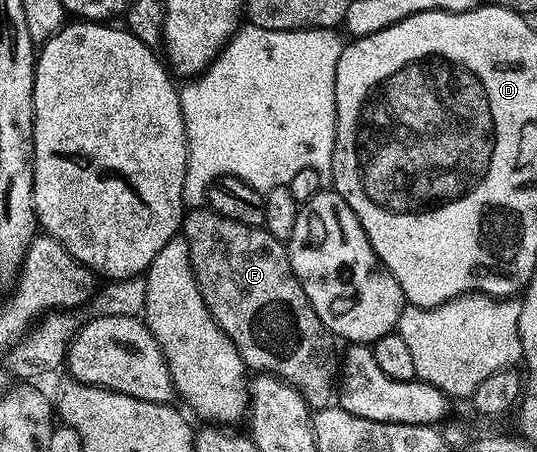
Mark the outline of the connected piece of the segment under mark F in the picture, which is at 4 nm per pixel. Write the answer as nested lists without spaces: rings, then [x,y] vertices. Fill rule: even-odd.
[[[206,205],[190,208],[184,214],[181,235],[189,245],[191,267],[195,271],[195,280],[199,286],[199,292],[203,295],[205,305],[209,309],[211,316],[214,317],[216,325],[231,338],[233,345],[241,353],[245,366],[252,372],[266,373],[275,376],[276,379],[282,379],[290,387],[297,389],[297,393],[301,393],[301,397],[306,401],[307,406],[312,409],[322,409],[332,406],[333,400],[337,395],[337,376],[341,371],[341,359],[337,351],[335,355],[335,343],[337,344],[337,339],[336,336],[331,334],[331,330],[321,321],[321,317],[317,317],[317,309],[313,309],[309,297],[305,297],[305,289],[301,285],[301,281],[297,281],[297,277],[291,268],[291,258],[287,255],[284,240],[270,235],[267,232],[266,226],[250,227],[249,225],[241,225],[241,221],[229,221],[229,217],[221,217],[221,213],[212,211]]]

